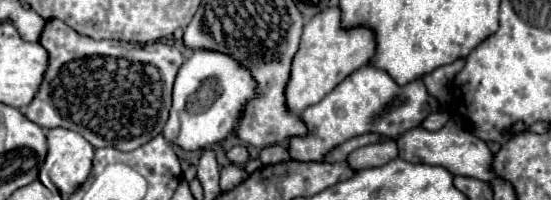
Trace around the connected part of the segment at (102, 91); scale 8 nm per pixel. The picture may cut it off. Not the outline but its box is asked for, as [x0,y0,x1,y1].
[25,19,183,151]

